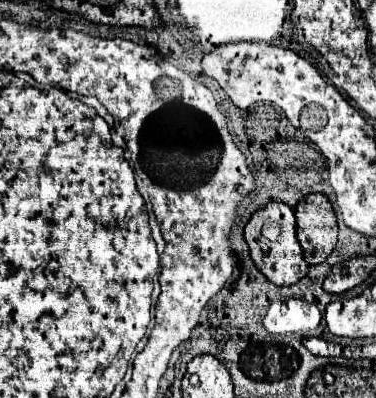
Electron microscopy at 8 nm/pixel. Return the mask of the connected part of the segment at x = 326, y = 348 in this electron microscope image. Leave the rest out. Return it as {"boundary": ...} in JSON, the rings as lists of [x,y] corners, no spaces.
{"boundary":[[[304,338],[304,346],[316,356],[340,356],[340,352],[342,352],[342,348],[338,344],[326,342],[322,338]]]}

